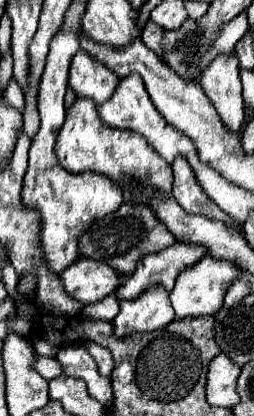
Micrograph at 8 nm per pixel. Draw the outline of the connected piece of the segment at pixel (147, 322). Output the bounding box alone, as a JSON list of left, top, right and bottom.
[113,287,175,339]

